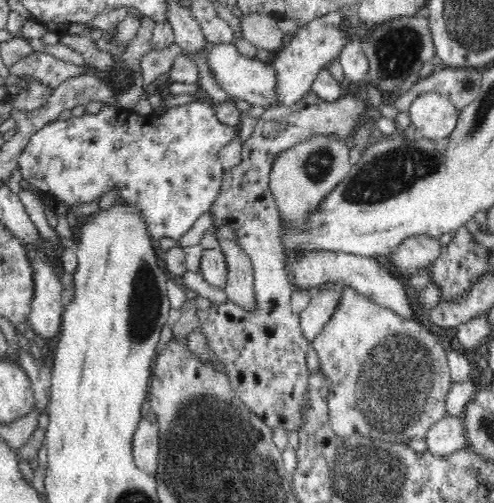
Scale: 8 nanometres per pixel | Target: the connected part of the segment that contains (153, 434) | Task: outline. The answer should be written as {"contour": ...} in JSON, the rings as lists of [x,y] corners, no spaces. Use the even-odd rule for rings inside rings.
{"contour":[[[142,418],[132,440],[132,453],[138,469],[154,474],[159,461],[159,429],[156,419]]]}

